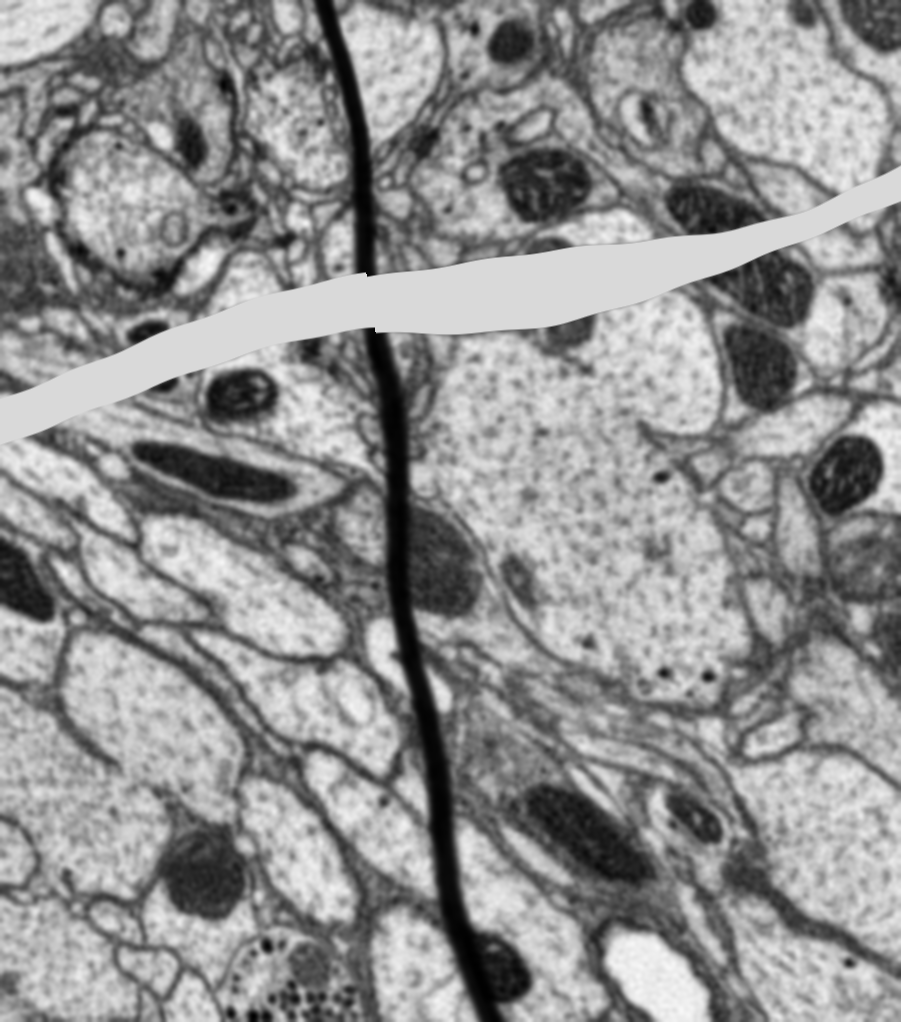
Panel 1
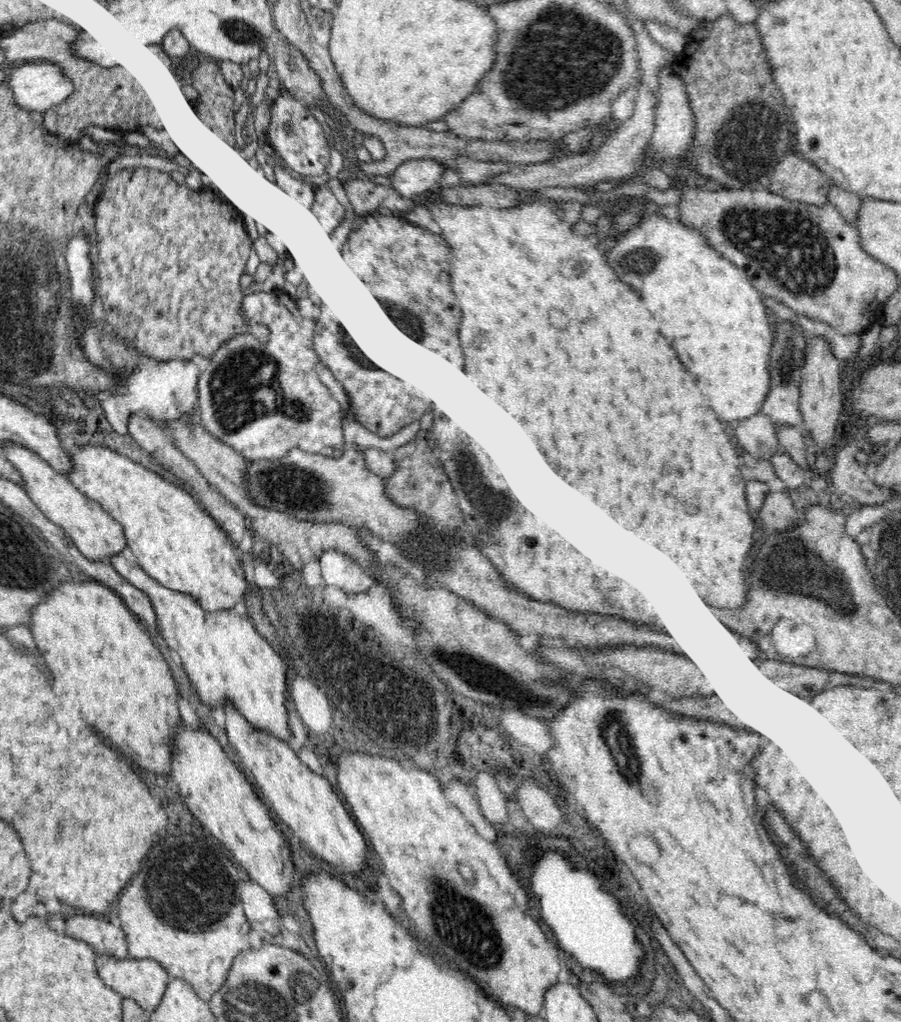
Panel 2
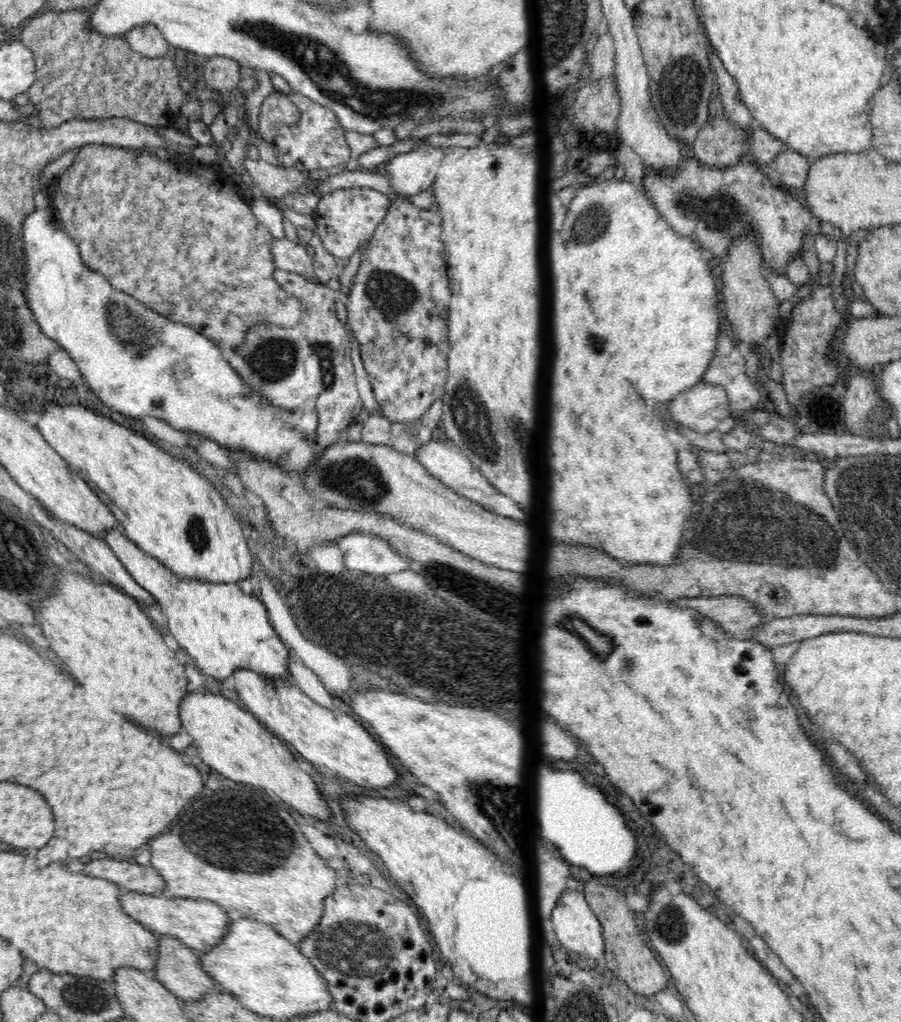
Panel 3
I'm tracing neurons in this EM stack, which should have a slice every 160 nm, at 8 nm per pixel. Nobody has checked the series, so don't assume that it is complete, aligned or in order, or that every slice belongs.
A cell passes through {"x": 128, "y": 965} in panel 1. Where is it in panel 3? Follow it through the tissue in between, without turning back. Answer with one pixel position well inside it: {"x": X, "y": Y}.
{"x": 189, "y": 920}

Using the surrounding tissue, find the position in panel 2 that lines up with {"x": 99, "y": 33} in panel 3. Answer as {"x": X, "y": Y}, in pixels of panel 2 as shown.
{"x": 151, "y": 37}

